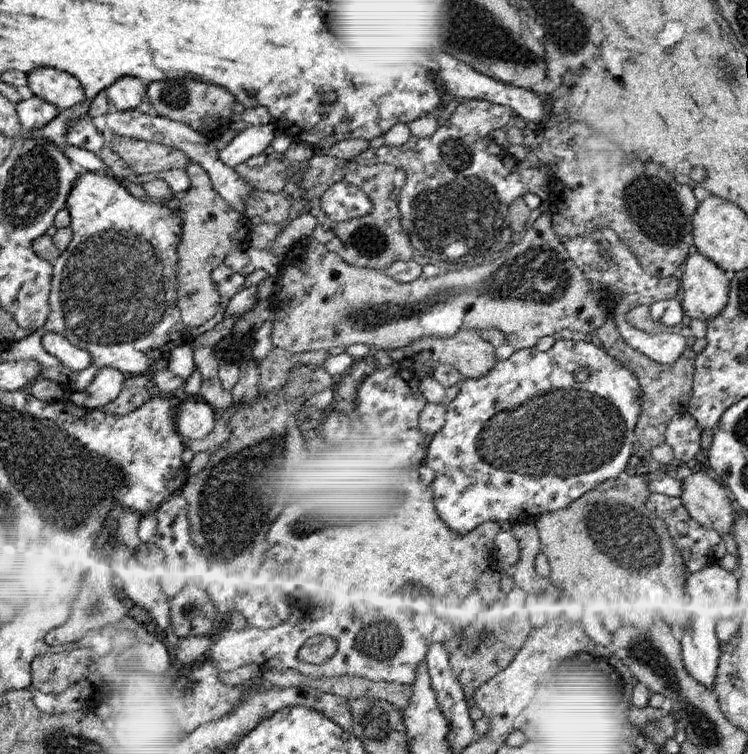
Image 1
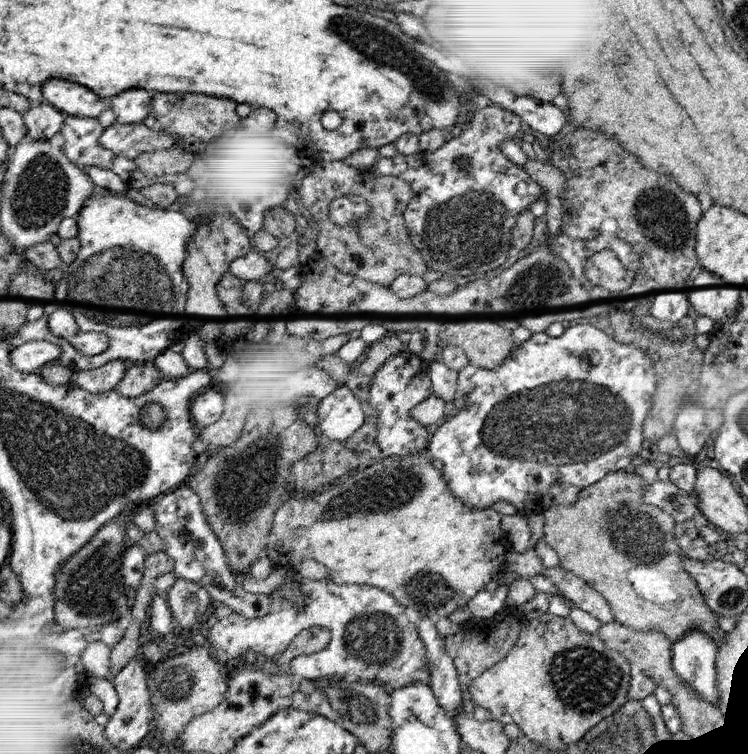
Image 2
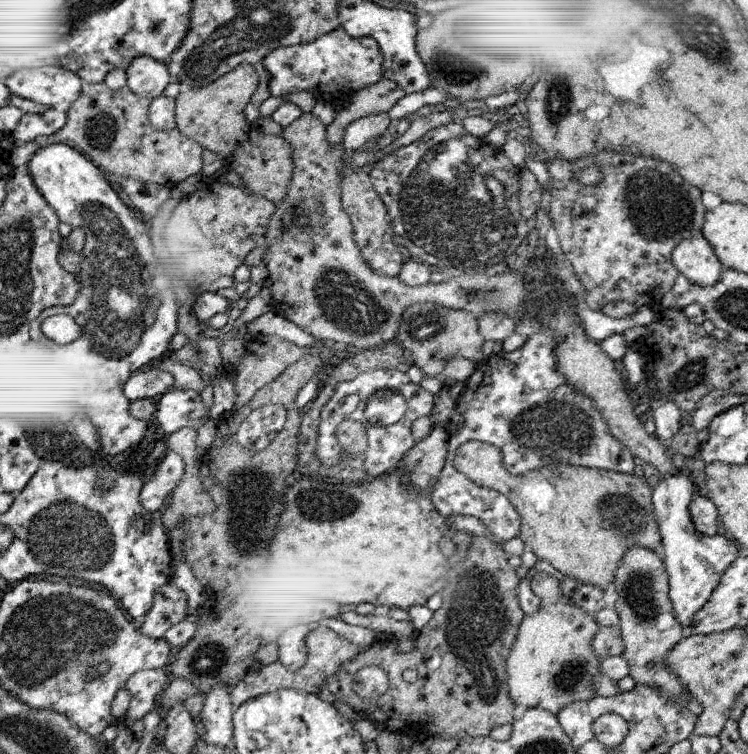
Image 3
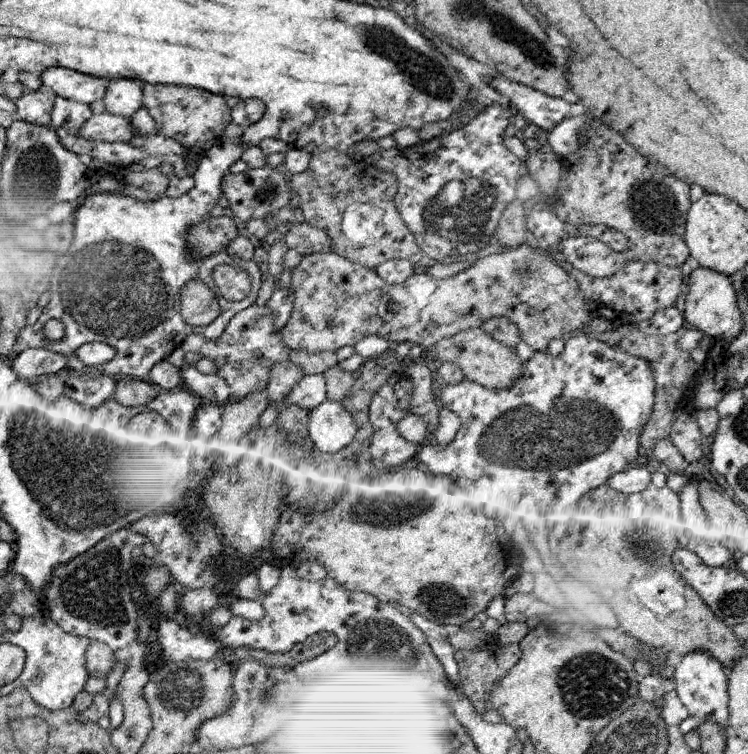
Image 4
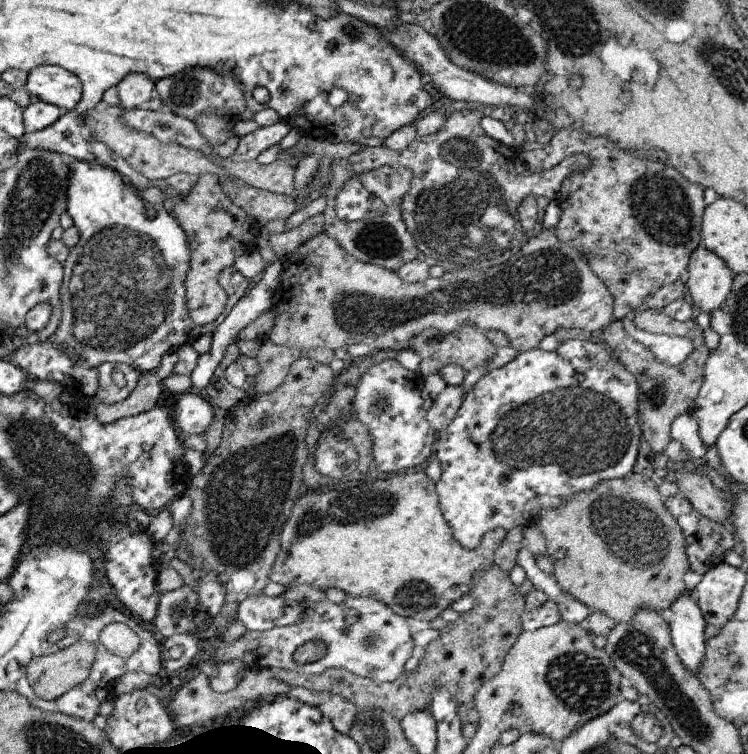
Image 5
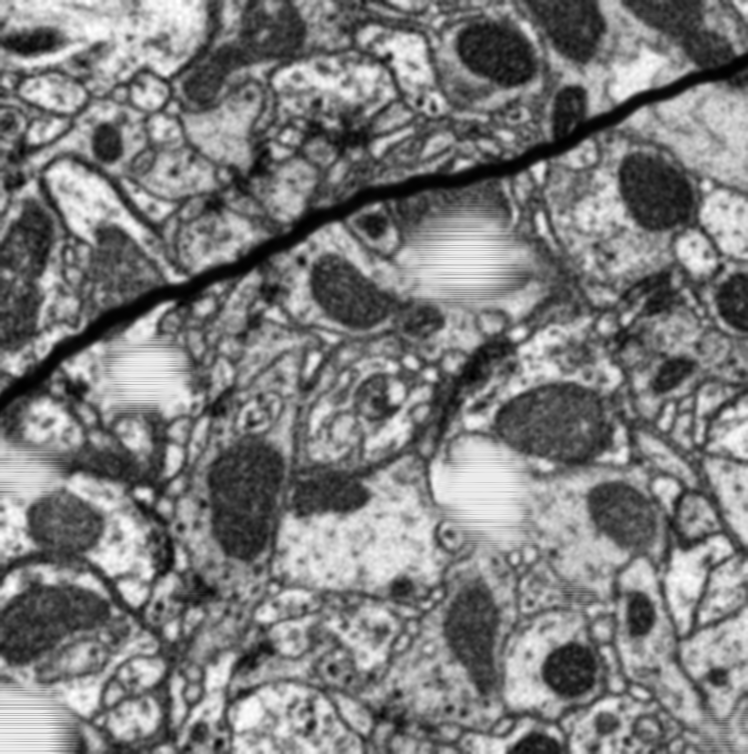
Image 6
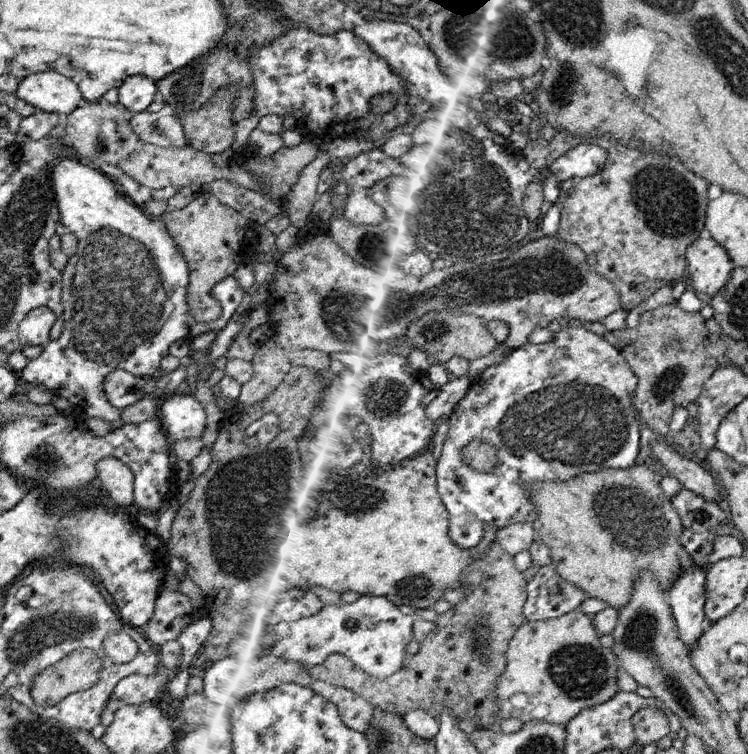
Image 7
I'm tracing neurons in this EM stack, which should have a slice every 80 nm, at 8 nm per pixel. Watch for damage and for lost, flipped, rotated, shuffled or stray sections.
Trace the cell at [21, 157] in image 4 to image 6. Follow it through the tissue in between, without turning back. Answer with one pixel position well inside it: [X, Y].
[21, 286]

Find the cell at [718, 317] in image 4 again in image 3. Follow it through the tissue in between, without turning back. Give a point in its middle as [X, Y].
[694, 257]

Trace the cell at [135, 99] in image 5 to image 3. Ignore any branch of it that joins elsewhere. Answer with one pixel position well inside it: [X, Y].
[146, 77]

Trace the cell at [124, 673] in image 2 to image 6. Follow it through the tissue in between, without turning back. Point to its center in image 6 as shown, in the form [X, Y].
[134, 719]

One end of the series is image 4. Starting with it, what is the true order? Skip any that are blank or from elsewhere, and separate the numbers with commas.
4, 2, 1, 5, 7, 6, 3

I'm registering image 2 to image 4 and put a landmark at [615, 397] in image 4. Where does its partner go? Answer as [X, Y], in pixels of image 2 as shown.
[621, 387]

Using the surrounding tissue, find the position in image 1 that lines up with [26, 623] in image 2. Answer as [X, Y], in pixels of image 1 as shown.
[33, 631]

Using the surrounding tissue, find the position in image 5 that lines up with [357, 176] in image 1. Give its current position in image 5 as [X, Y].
[364, 176]

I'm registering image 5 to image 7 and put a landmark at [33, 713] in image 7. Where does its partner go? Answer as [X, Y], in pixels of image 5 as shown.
[36, 706]

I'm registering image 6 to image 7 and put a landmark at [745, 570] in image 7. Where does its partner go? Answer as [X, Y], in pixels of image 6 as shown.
[740, 573]

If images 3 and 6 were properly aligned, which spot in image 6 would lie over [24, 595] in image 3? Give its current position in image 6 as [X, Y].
[18, 583]

